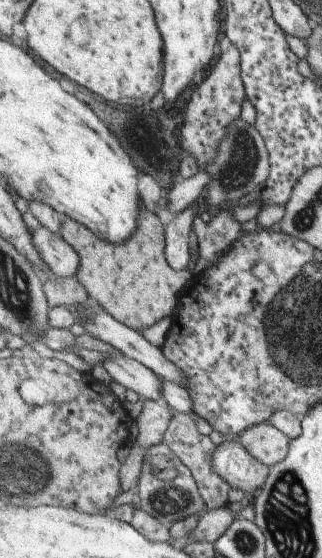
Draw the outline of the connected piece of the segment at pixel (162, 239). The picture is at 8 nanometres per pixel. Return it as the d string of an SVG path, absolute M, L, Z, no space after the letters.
M140 209L140 211L142 213L138 217L137 232L128 241L118 243L118 245L110 243L110 241L98 239L98 233L95 233L80 221L69 216L64 218L61 233L63 238L80 255L82 263L80 263L80 271L75 276L86 287L90 297L93 297L96 300L96 304L104 308L120 323L136 331L144 331L144 329L156 325L160 319L172 317L183 289L186 287L189 279L194 277L190 270L176 271L170 267L165 252L167 246L165 226L162 225L160 217L154 211L149 211L148 209Z

